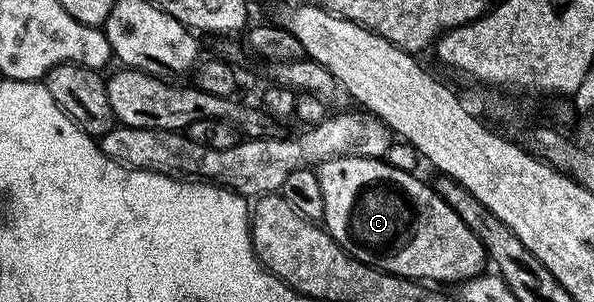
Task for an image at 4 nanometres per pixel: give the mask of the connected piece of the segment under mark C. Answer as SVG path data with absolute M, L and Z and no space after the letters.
M331 157L320 162L315 172L325 204L323 228L354 259L366 263L371 269L428 283L440 281L460 285L485 272L488 256L480 237L470 231L458 213L437 195L435 188L426 185L418 179L419 176L398 171L398 167L390 167L390 163L379 157Z

